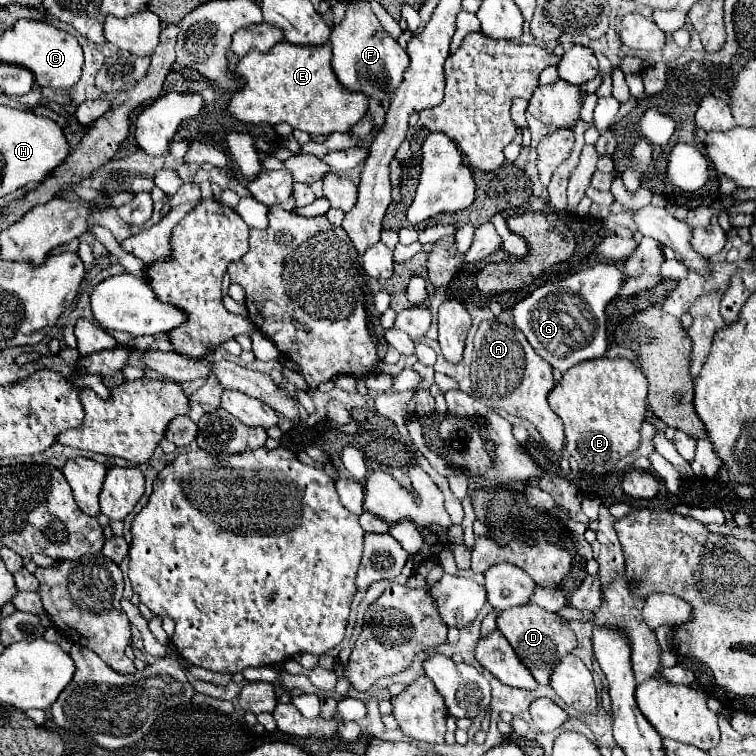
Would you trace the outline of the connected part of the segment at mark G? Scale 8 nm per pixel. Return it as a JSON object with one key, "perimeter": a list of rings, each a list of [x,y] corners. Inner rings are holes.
{"perimeter":[[[642,238],[638,248],[622,264],[596,264],[560,282],[540,286],[512,308],[514,322],[524,332],[530,346],[552,368],[566,372],[578,362],[604,356],[608,348],[604,308],[628,280],[644,274],[650,276],[660,274],[662,262],[664,262],[662,244],[654,238]]]}

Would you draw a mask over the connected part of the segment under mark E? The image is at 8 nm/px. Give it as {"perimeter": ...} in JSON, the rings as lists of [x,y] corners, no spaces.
{"perimeter":[[[278,42],[270,52],[258,52],[254,48],[238,62],[236,76],[244,86],[232,94],[228,112],[240,122],[270,126],[286,122],[310,136],[328,136],[332,132],[348,132],[368,110],[366,94],[340,88],[330,66],[328,46],[304,48]]]}

